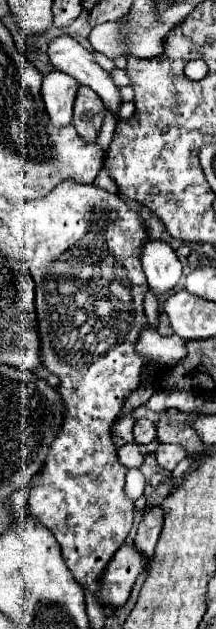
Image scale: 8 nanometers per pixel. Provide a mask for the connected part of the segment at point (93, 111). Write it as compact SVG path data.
M78 85L76 103L74 103L74 119L72 119L72 125L76 127L78 135L84 141L94 143L102 121L104 121L104 103L102 103L102 99L90 87Z

